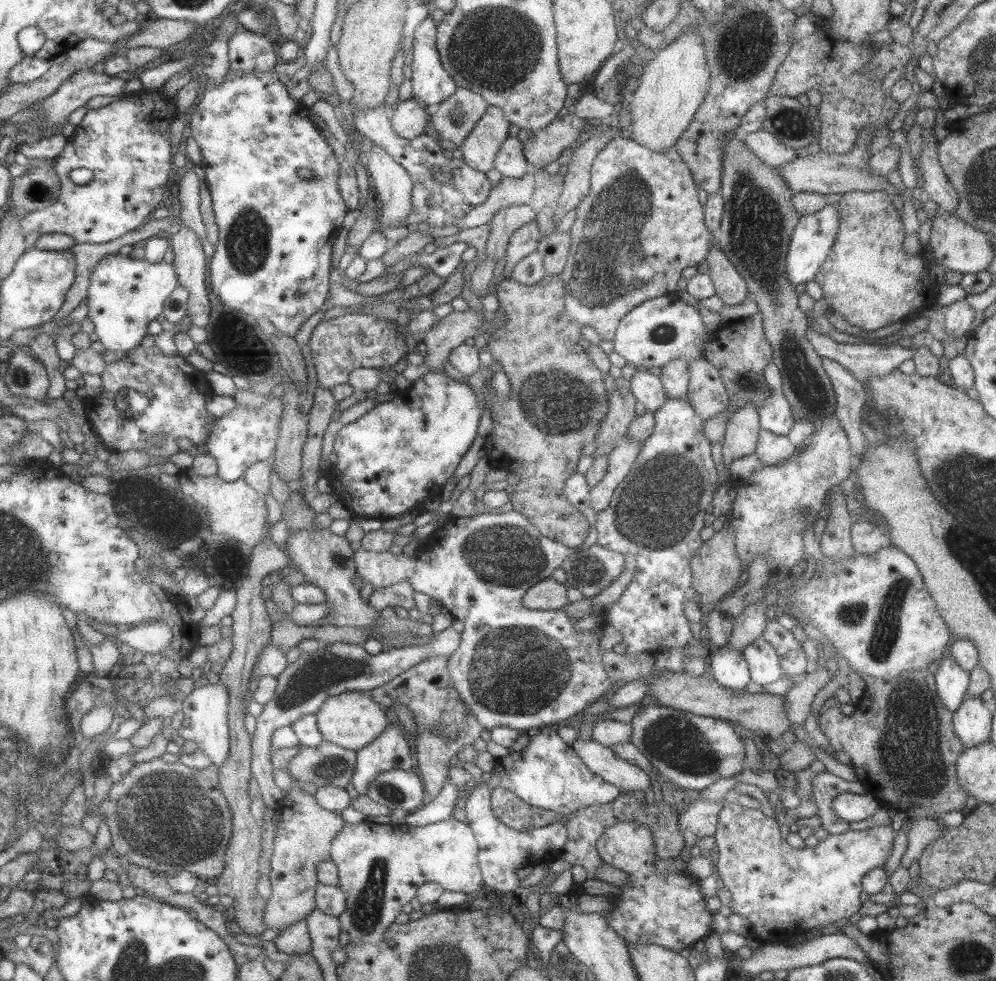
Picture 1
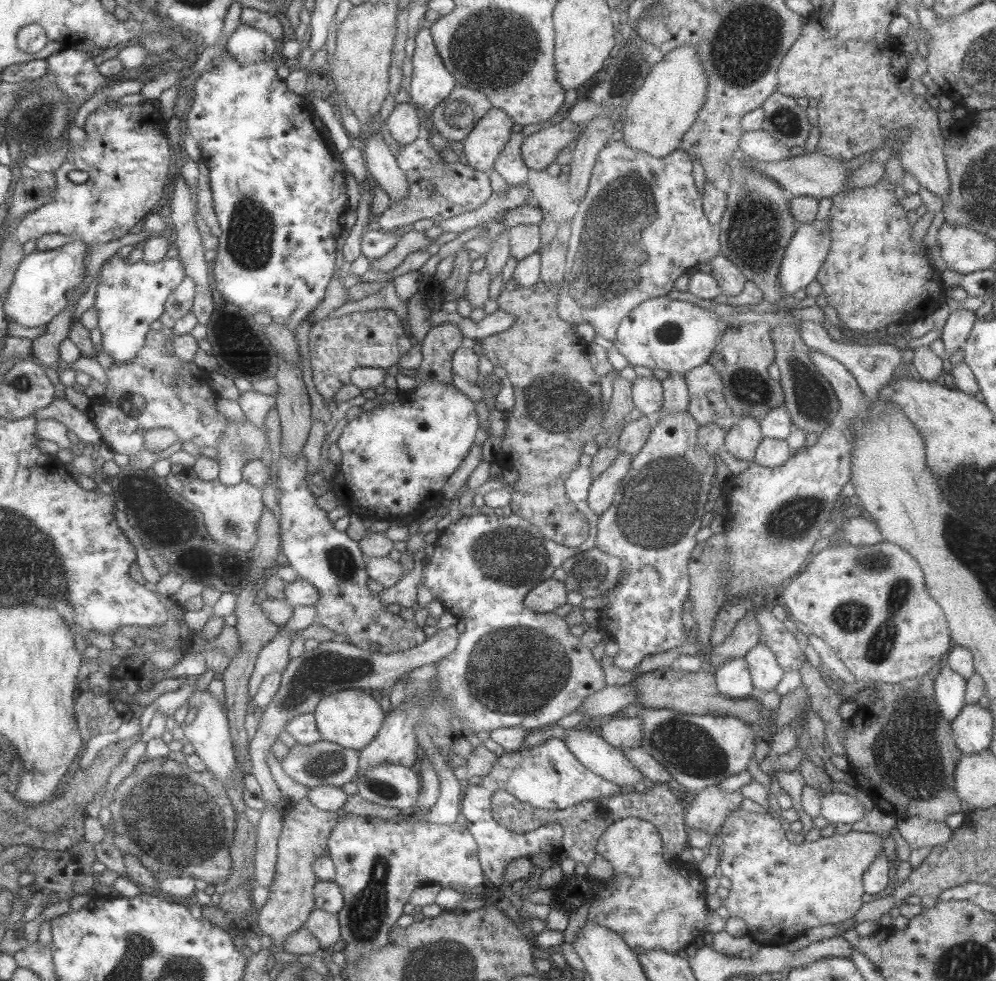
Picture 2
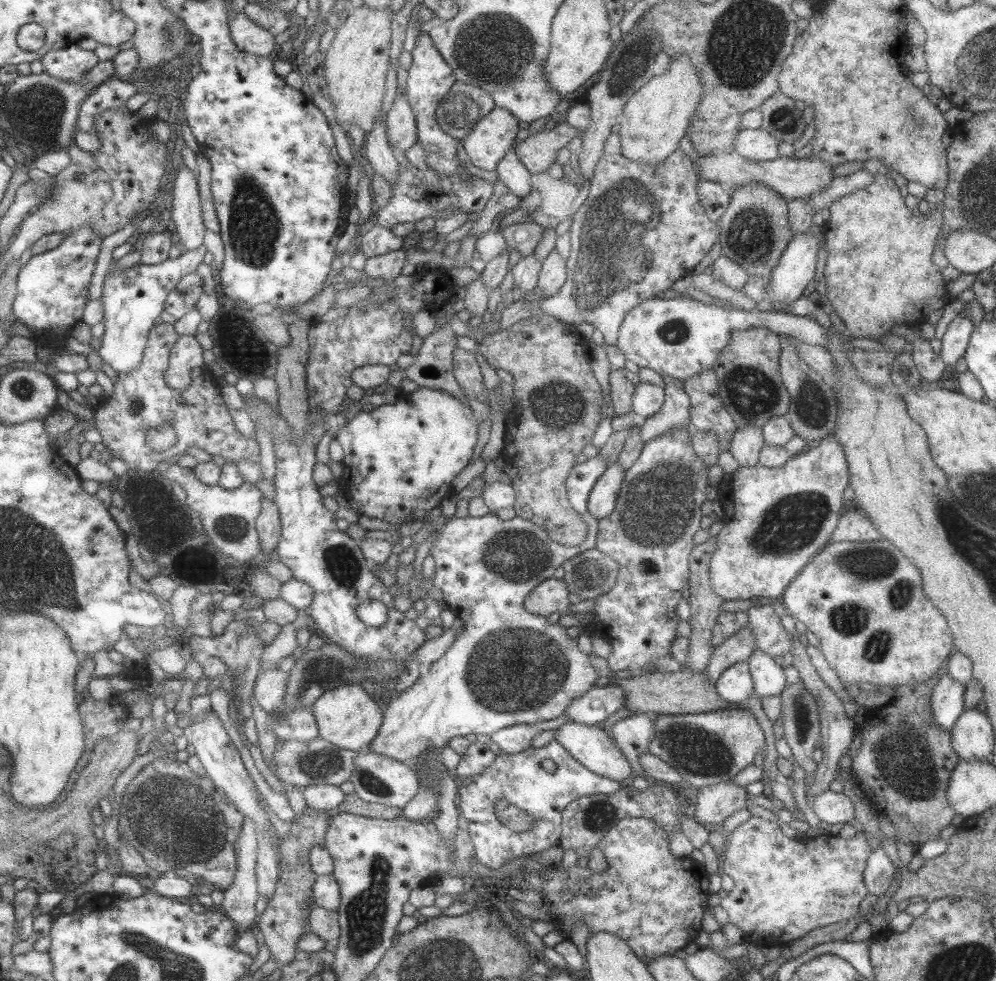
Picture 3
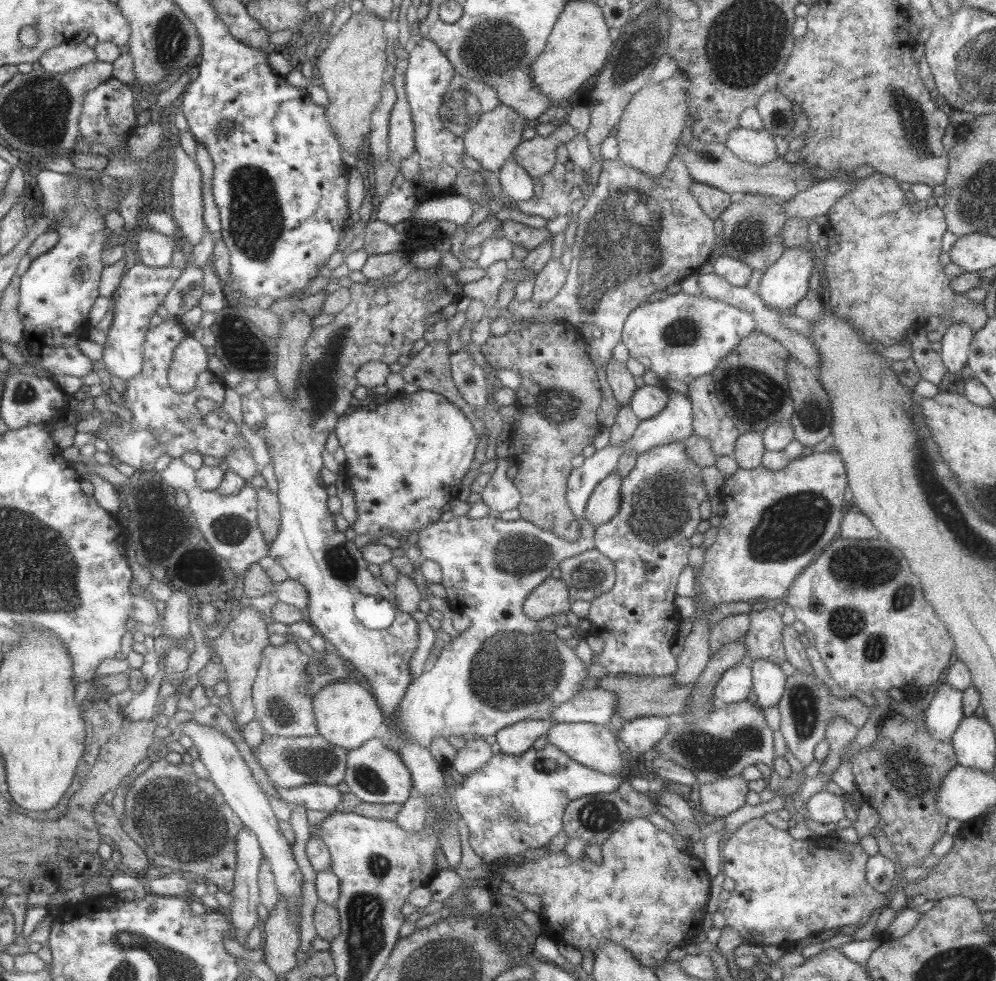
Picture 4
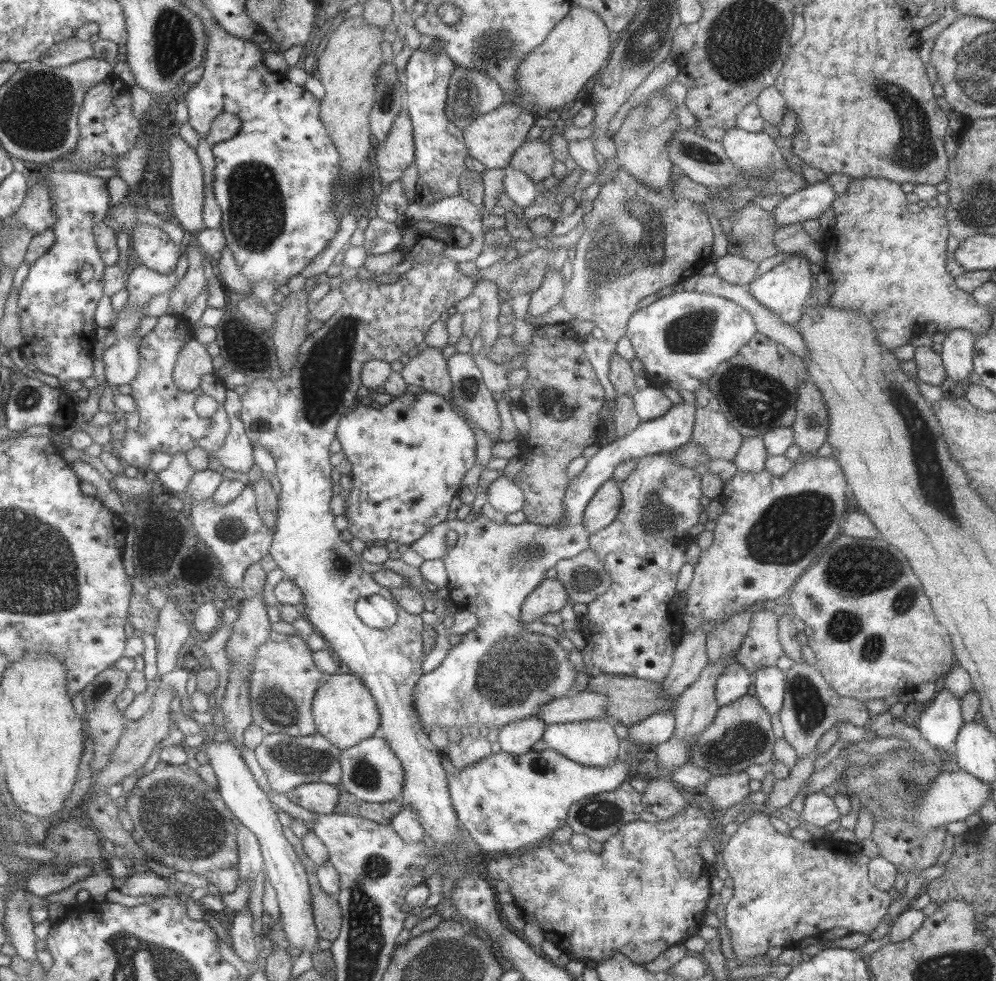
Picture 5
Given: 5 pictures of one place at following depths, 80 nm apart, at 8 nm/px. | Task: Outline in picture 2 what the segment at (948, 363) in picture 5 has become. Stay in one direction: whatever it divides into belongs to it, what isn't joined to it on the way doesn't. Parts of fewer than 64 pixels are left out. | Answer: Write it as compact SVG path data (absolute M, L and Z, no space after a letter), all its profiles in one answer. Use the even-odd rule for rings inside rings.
M962 309L951 311L941 330L940 339L945 351L944 359L948 359L951 354L962 348L976 318L973 311Z

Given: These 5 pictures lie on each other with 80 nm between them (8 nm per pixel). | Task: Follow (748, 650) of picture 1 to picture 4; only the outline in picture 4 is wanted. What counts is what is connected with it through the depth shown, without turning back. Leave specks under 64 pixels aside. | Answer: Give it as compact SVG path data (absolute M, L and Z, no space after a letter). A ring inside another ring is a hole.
M756 658L750 665L752 690L761 708L774 705L783 694L786 676L779 665Z

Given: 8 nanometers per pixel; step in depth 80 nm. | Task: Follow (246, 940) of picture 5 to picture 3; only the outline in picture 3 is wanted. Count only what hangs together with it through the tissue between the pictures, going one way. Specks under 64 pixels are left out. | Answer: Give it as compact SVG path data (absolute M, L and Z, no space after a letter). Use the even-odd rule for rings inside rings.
M245 817L245 824L236 846L238 851L236 881L224 891L221 906L236 923L238 931L243 932L249 930L251 924L259 920L255 910L260 894L257 877L259 836L251 818Z

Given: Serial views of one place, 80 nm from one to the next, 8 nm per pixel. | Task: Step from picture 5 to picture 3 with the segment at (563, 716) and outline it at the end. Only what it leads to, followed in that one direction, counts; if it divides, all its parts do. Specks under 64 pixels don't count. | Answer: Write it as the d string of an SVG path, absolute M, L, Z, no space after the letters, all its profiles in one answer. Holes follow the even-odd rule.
M607 684L603 687L591 687L565 709L563 715L579 724L603 725L607 716L611 716L624 704L626 692L620 686Z

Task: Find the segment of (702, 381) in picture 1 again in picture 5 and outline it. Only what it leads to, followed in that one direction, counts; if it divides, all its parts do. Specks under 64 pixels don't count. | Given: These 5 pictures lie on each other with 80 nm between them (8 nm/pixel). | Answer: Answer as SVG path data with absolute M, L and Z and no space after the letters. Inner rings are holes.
M707 384L692 393L695 402L691 442L703 450L707 460L721 458L732 462L743 442L742 434L725 418Z

